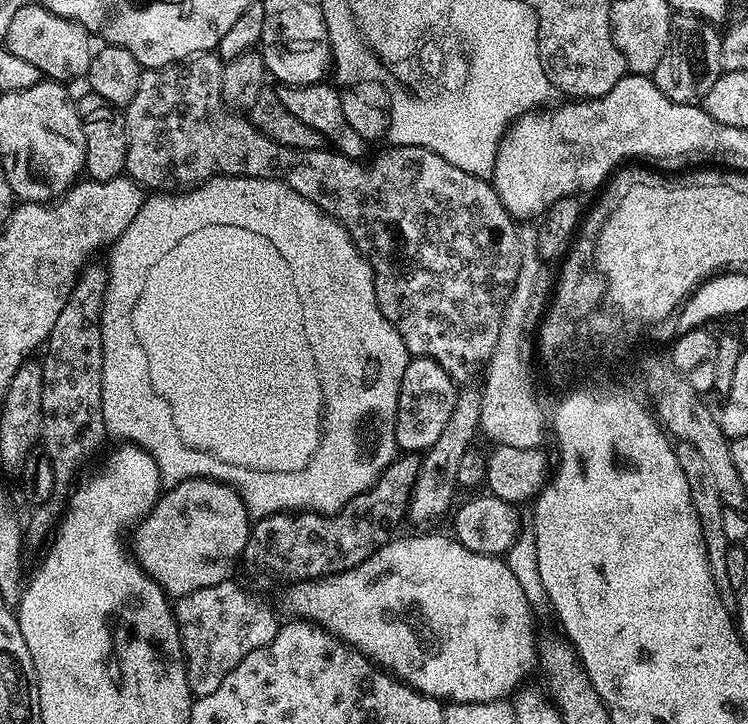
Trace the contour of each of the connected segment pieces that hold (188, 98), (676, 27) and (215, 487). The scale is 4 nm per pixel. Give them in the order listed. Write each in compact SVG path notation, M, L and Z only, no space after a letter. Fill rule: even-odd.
M215 51L201 52L194 56L189 56L187 60L180 61L179 64L168 64L165 68L150 68L141 71L138 82L138 94L134 94L132 101L123 109L124 121L126 122L126 134L128 135L128 145L126 146L126 166L124 172L137 184L148 190L160 190L165 186L172 186L177 180L180 186L195 186L205 180L211 180L214 176L249 176L250 178L262 178L263 180L283 180L297 192L302 194L314 206L318 206L328 216L333 216L343 228L350 234L350 238L356 244L356 249L361 256L367 259L368 265L372 267L372 277L376 287L376 301L382 310L382 314L392 323L394 330L402 338L402 342L407 346L412 356L428 356L446 374L450 374L457 382L466 382L476 370L476 364L483 365L494 350L494 342L498 342L496 337L496 327L499 324L500 305L510 290L514 290L514 282L518 278L522 251L520 252L520 236L516 233L517 221L502 206L498 194L493 190L491 183L483 176L471 176L466 174L466 170L458 170L446 158L434 154L429 148L423 148L418 142L404 142L401 148L392 148L389 152L380 152L373 158L372 164L364 164L363 159L352 160L342 152L328 150L324 152L323 147L301 150L291 148L285 144L279 144L270 139L266 134L262 134L252 124L251 119L241 118L232 114L228 120L228 152L212 152L224 140L224 112L225 105L220 99L222 94L222 70L224 64Z
M676 12L670 26L668 49L654 73L658 90L679 104L695 104L703 101L723 72L722 36L717 25L709 24L703 16L695 16L693 12Z
M189 477L169 487L148 515L139 521L130 550L139 567L163 589L165 595L177 600L194 590L218 585L233 575L232 568L244 553L251 525L245 504L231 487L207 477Z

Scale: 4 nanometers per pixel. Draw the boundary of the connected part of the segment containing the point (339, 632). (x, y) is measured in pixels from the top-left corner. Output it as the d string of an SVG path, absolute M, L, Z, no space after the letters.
M404 536L401 540L389 539L378 551L370 554L366 562L358 562L356 568L339 572L333 576L319 576L317 580L306 580L291 585L288 592L288 608L293 617L304 622L311 622L317 628L323 628L329 635L335 636L356 652L361 652L366 659L372 661L377 668L396 677L397 680L408 684L423 696L432 696L441 702L454 704L477 704L491 700L504 700L511 697L513 692L524 682L524 675L531 670L532 664L537 663L536 637L532 632L532 608L528 605L528 596L524 593L524 584L516 577L516 572L507 564L507 559L498 556L478 554L474 550L466 550L459 540L448 536Z

